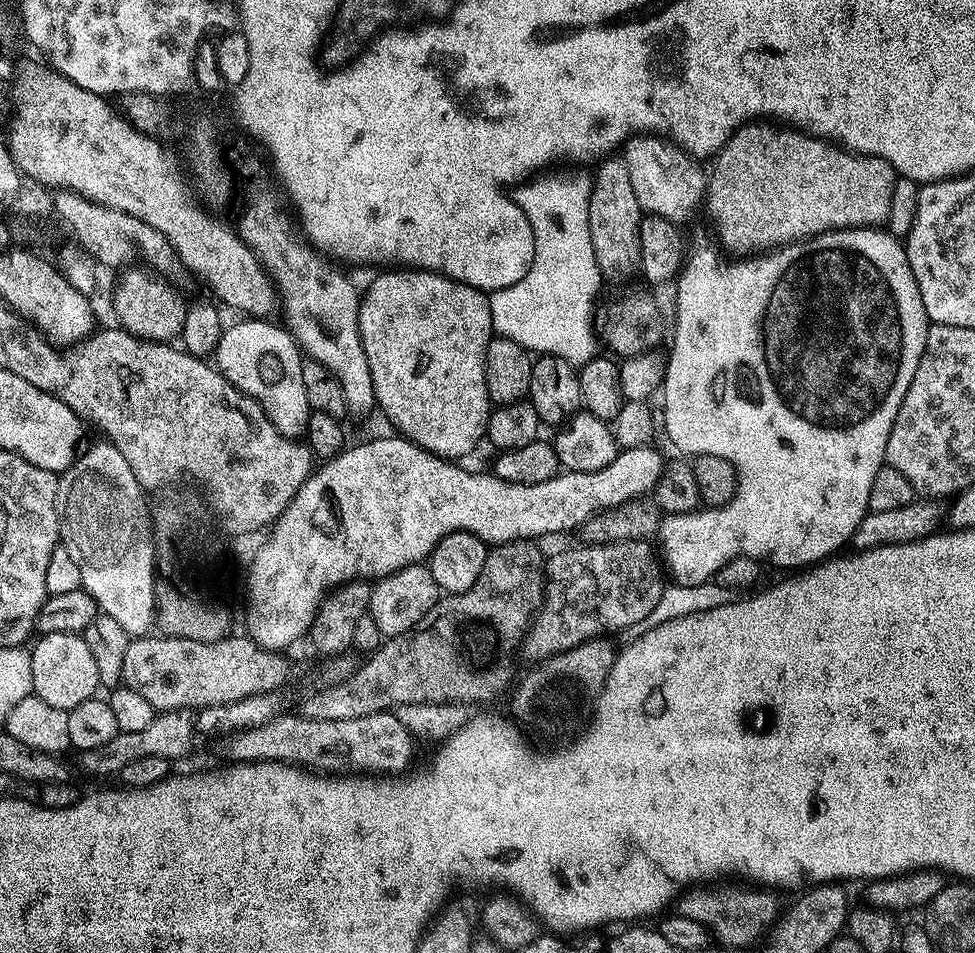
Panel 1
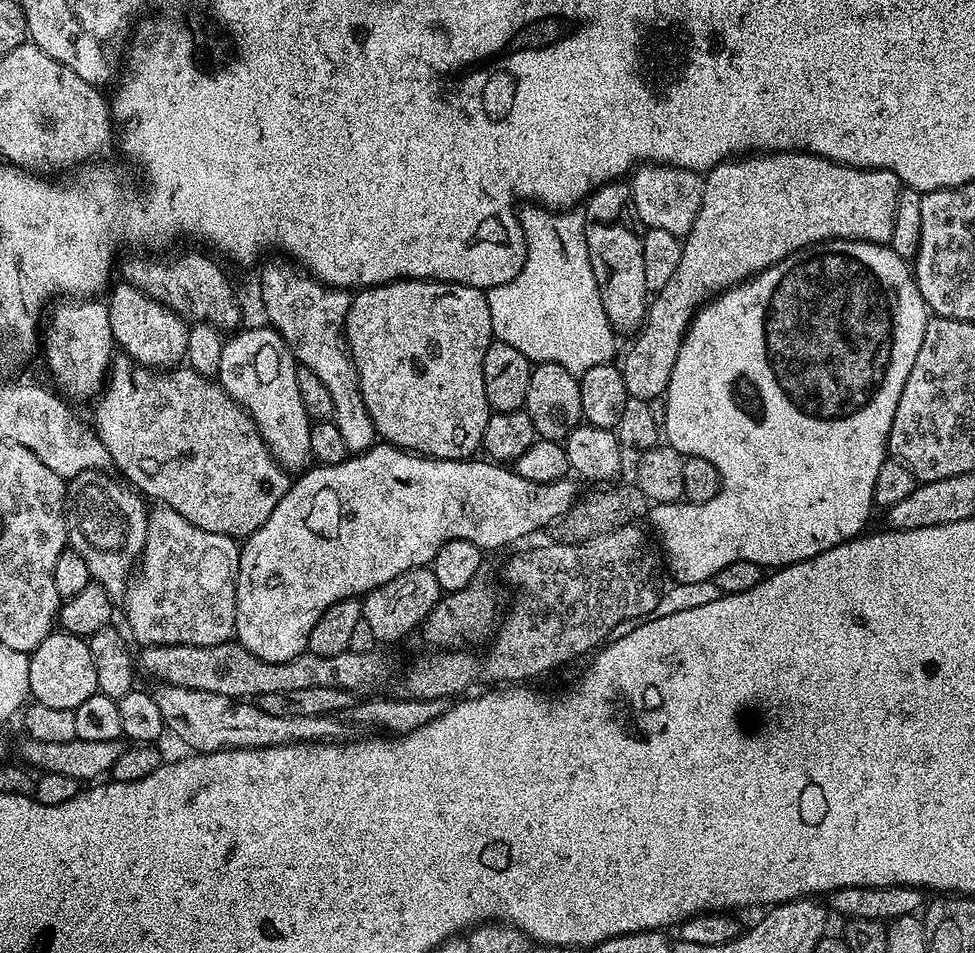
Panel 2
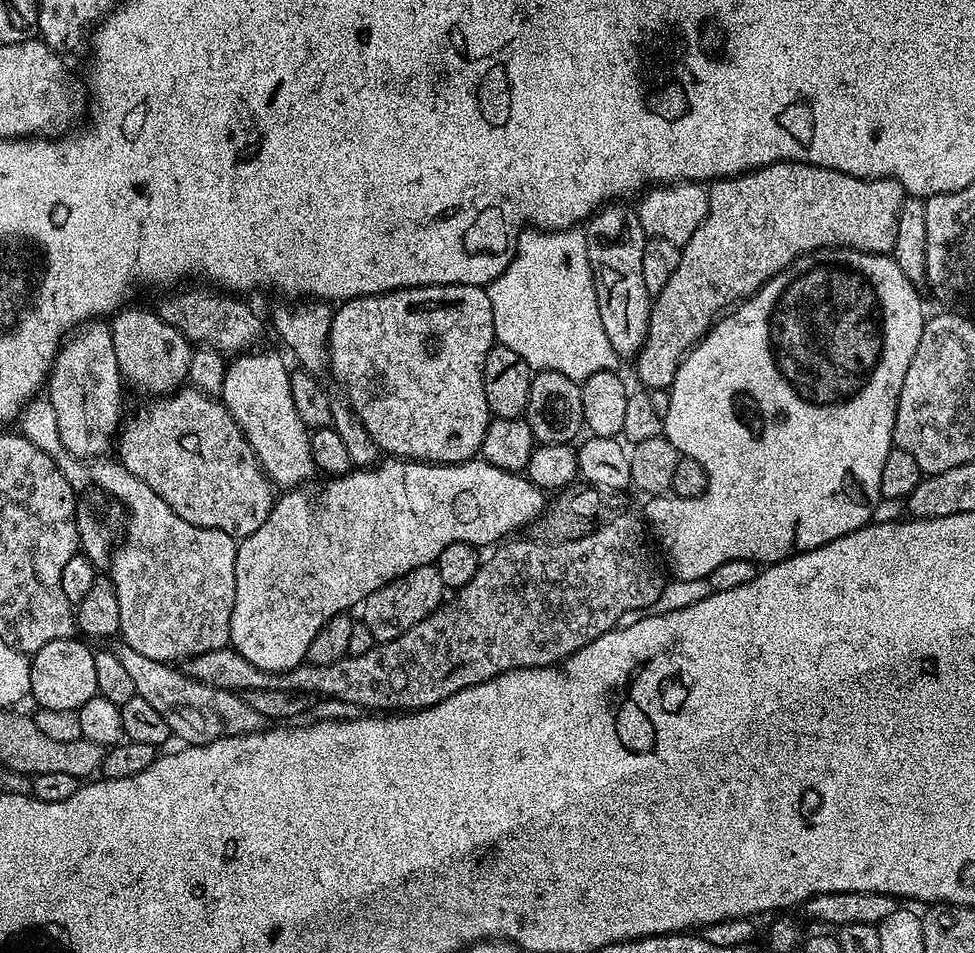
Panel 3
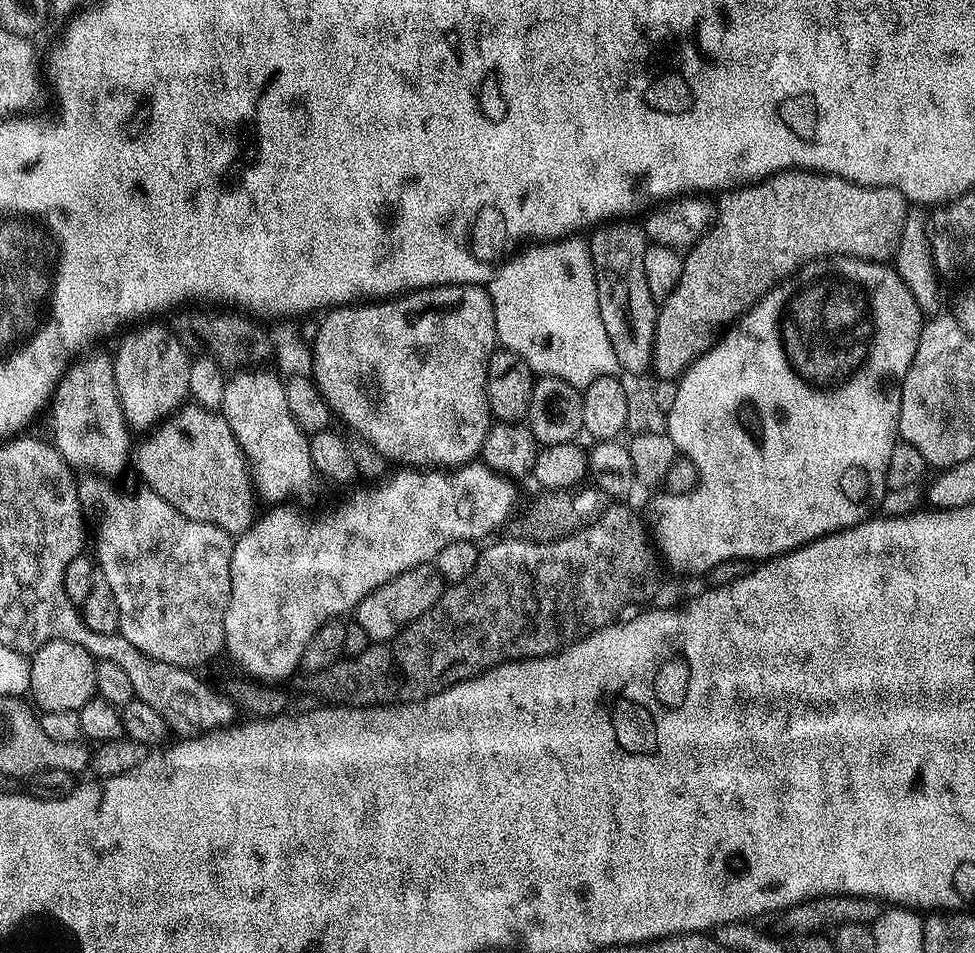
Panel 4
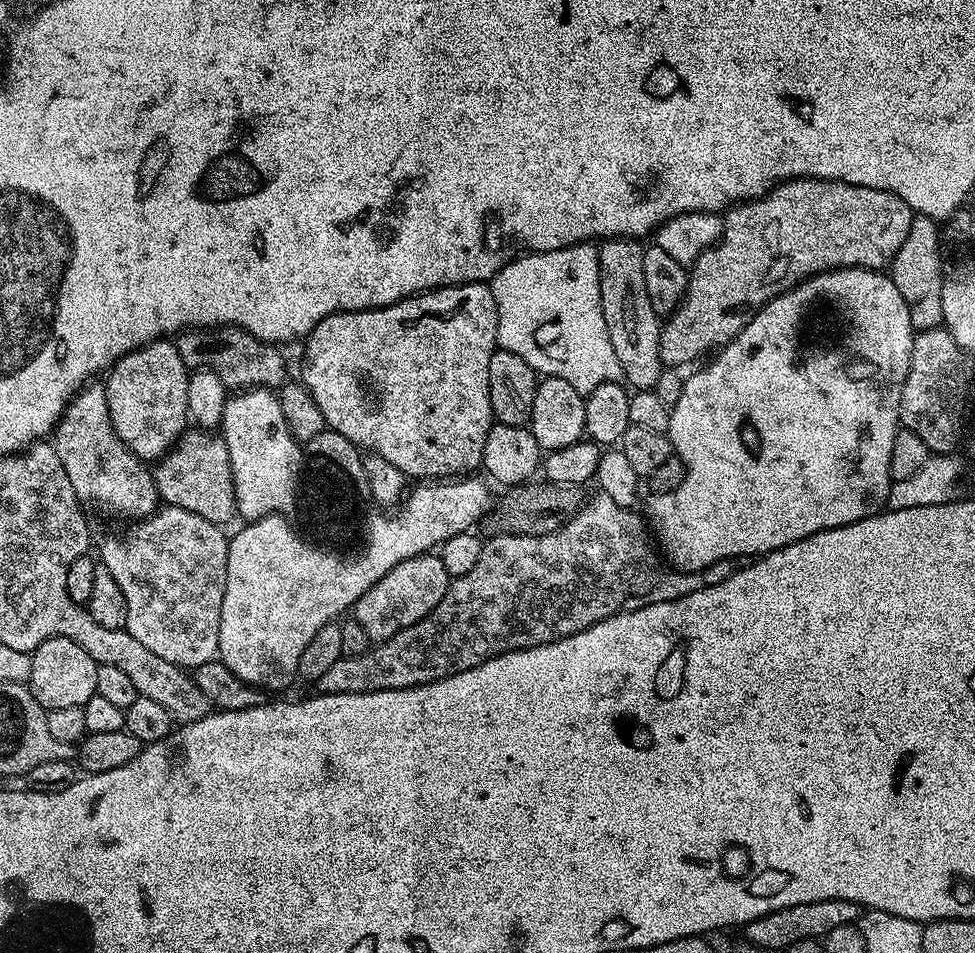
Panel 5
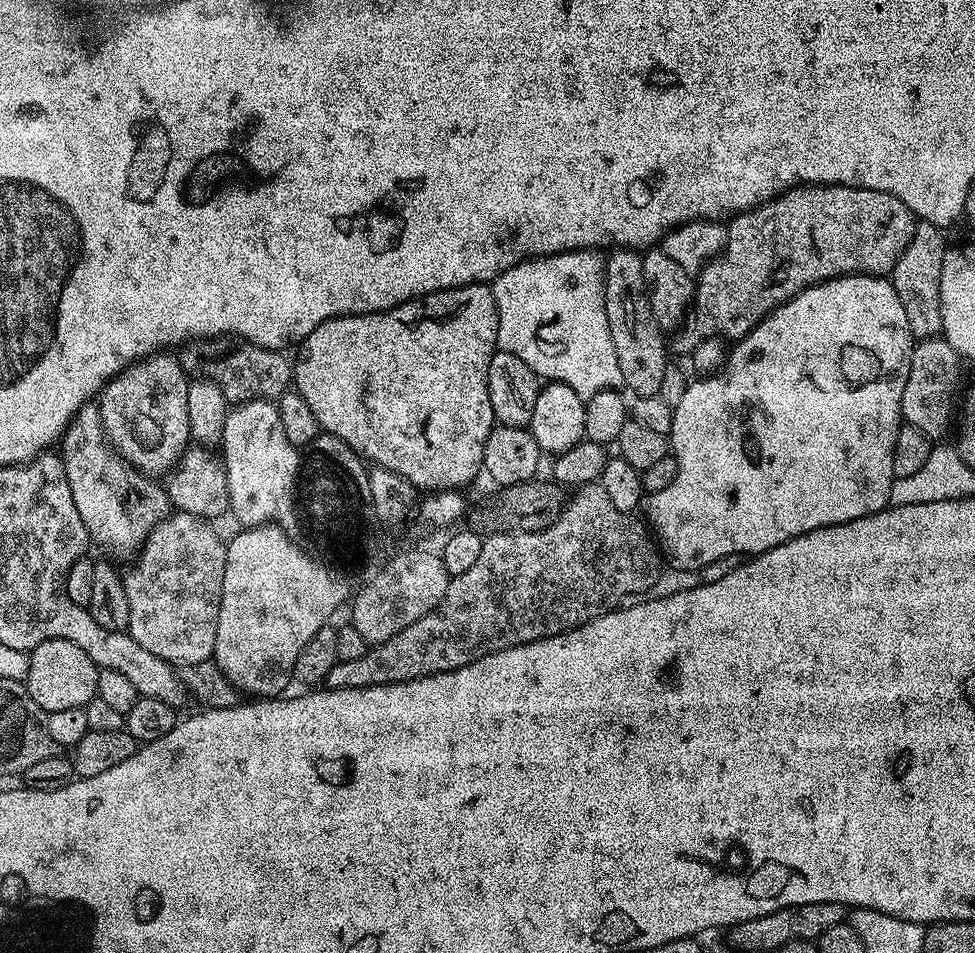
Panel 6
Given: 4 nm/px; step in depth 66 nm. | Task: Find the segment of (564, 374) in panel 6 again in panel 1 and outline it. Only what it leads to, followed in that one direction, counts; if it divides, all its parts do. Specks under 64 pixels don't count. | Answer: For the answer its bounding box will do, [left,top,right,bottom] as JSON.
[488,176,602,366]

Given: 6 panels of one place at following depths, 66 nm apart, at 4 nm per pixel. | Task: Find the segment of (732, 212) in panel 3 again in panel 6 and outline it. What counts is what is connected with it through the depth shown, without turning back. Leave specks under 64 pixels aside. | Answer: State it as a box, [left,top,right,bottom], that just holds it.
[676,184,917,349]

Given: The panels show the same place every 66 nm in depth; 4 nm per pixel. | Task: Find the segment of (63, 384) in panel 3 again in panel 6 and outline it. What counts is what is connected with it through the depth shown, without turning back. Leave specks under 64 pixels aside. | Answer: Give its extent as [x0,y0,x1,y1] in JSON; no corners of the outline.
[58,402,173,556]

